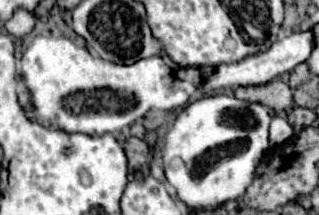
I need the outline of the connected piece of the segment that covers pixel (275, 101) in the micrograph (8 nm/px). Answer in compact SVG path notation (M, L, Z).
M271 79L269 83L263 83L263 85L237 87L235 89L235 97L267 105L273 111L283 111L283 109L293 105L293 91L281 79Z

